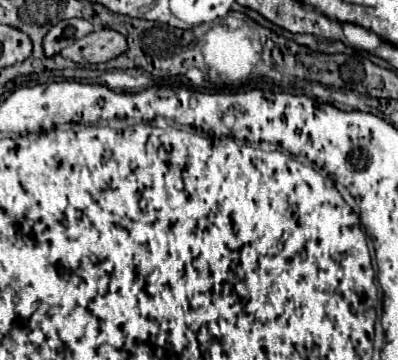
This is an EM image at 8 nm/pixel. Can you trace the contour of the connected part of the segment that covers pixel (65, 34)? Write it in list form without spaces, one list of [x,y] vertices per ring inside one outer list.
[[[86,19],[60,21],[44,37],[44,51],[48,57],[60,53],[64,59],[76,63],[104,63],[124,53],[126,43],[120,33],[108,29],[98,29],[94,33],[92,31],[94,25]]]

